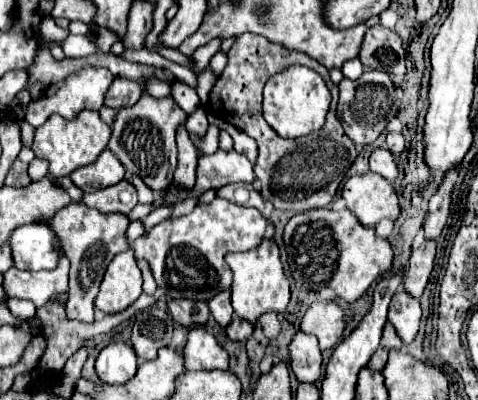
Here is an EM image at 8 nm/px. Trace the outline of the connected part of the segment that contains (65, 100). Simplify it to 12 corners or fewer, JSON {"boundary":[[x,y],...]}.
{"boundary":[[86,68],[50,84],[24,120],[38,128],[60,114],[100,110],[114,80]]}

